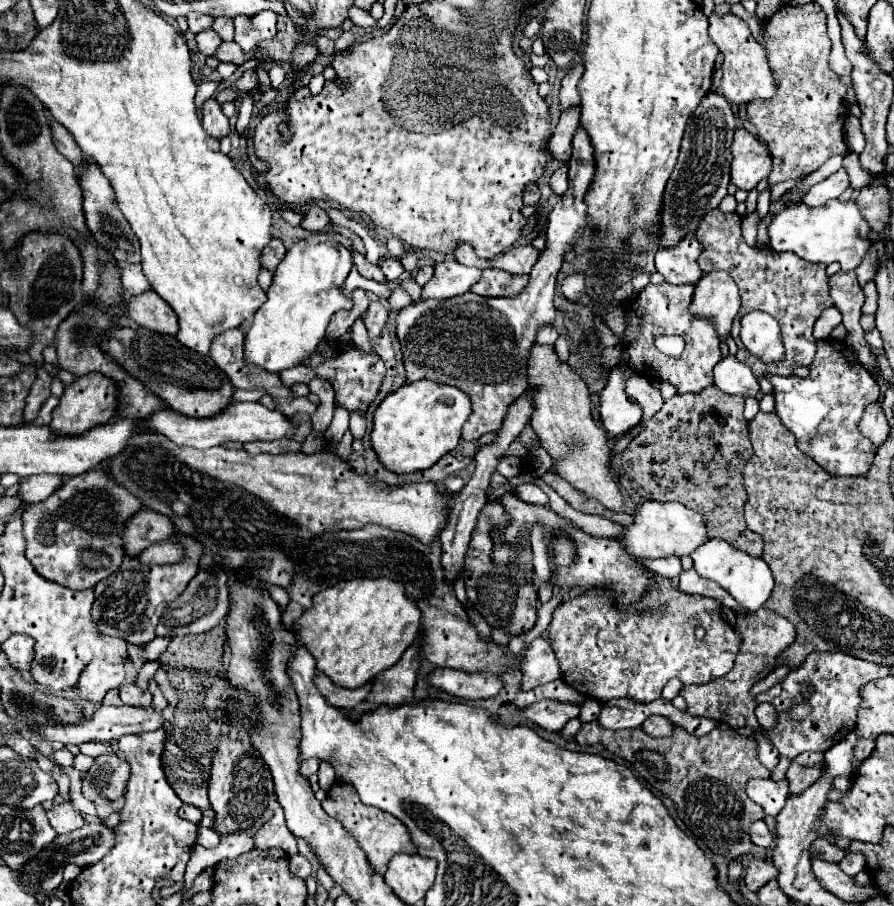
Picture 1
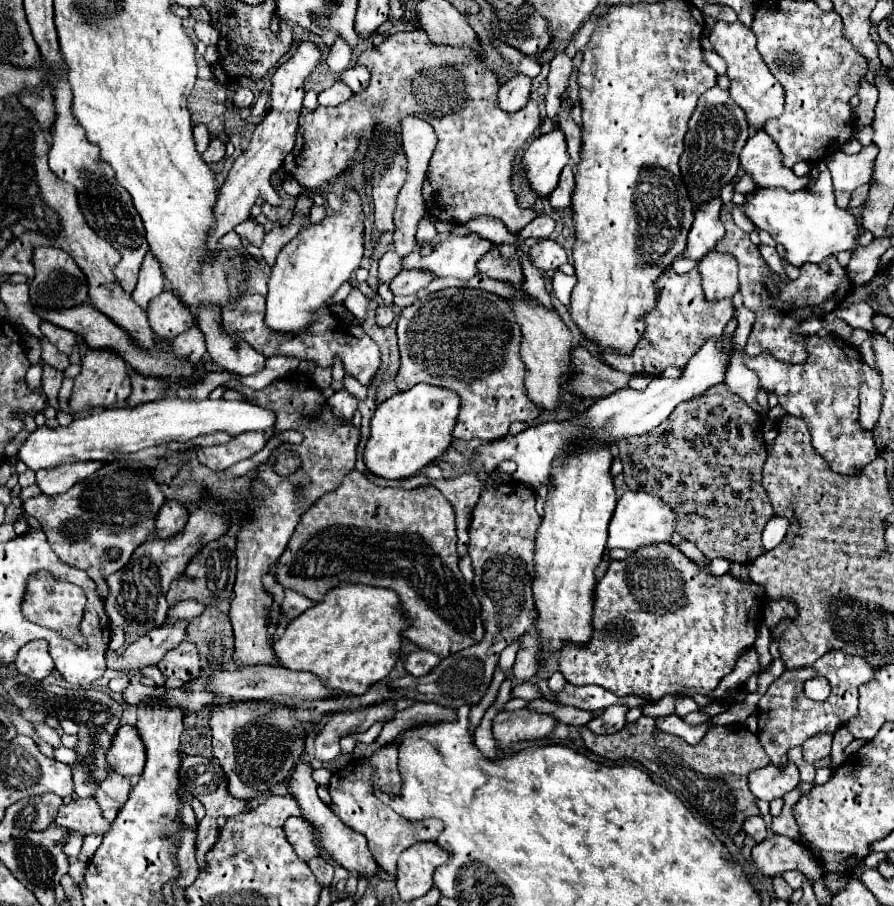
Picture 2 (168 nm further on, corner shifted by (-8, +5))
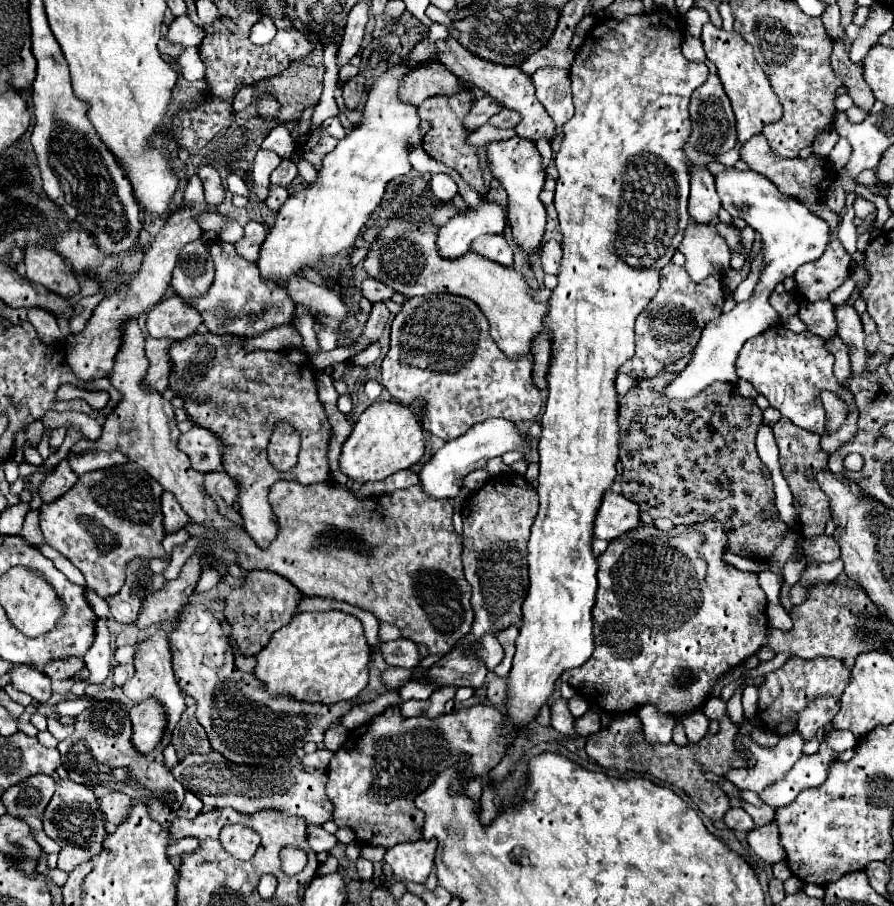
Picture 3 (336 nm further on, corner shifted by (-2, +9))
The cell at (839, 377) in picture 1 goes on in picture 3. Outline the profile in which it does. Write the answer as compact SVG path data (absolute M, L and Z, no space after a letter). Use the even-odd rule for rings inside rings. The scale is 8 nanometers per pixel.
M782 324L758 334L756 338L750 338L744 344L744 348L740 350L738 360L736 360L736 374L740 378L752 382L754 388L762 396L766 396L770 406L780 410L780 414L784 418L790 418L796 426L800 426L804 430L820 434L822 436L820 448L826 454L834 454L842 444L850 442L858 432L858 406L854 402L854 396L848 388L844 388L834 378L832 368L834 368L834 356L828 352L824 338L820 338L812 332L796 334L788 328L784 328ZM824 390L836 392L850 406L850 414L848 414L846 422L834 434L824 432L826 416L824 416L824 406L820 400L820 394Z

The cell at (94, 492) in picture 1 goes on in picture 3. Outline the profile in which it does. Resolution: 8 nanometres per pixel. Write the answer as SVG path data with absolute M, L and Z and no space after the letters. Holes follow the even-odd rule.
M136 462L94 470L80 476L64 496L40 506L40 530L44 540L84 574L90 590L110 598L122 588L126 562L136 556L164 556L160 496L162 486Z

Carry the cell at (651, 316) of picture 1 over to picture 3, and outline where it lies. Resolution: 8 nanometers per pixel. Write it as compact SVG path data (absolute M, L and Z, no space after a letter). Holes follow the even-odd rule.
M668 264L660 272L660 290L650 302L648 310L638 316L636 322L636 354L620 366L618 372L634 376L636 380L652 378L662 366L688 356L696 342L702 326L698 322L710 322L722 314L724 304L722 278L706 278L706 282L694 284L682 266Z

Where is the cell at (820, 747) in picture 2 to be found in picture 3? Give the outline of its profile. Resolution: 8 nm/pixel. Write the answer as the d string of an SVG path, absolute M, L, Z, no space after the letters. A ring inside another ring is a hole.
M816 698L816 702L812 702L802 712L802 716L798 716L798 732L804 738L804 742L816 738L818 730L826 728L826 724L832 722L834 714L838 714L838 706L840 700L836 698Z

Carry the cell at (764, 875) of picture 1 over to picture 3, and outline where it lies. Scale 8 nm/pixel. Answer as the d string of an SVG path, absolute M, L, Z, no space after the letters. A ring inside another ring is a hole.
M772 822L768 826L758 826L748 834L748 844L752 852L768 864L776 864L786 860L786 852L780 844L778 826Z

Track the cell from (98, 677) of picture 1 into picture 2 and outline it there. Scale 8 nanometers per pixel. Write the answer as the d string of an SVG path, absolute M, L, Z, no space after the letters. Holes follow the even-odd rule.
M166 618L164 626L160 626L160 630L150 630L148 634L138 636L124 650L124 654L116 654L116 652L108 650L106 652L108 668L116 668L116 670L136 668L136 670L140 670L144 666L158 664L160 658L168 650L176 648L182 642L186 626L188 626L188 620L170 620L170 618Z

